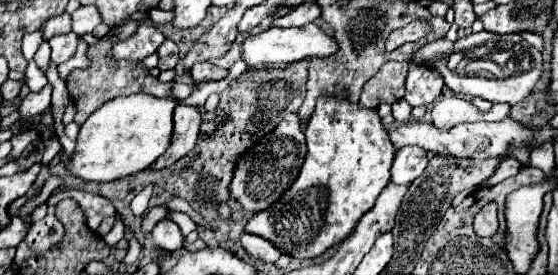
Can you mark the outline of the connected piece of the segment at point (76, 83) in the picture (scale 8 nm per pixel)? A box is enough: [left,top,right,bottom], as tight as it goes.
[67,36,171,125]

